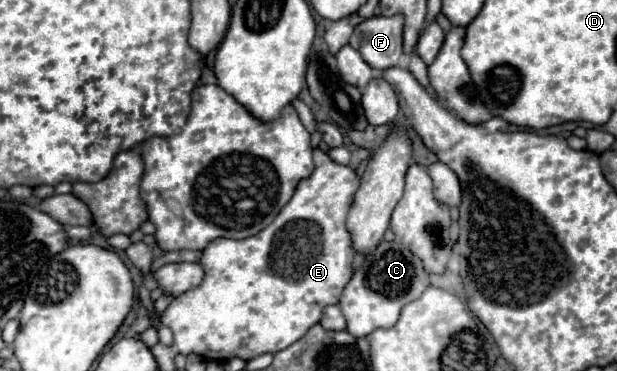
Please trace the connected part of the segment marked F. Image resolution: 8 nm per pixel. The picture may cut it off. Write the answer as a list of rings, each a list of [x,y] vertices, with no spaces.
[[[372,16],[360,22],[350,38],[350,46],[360,50],[360,56],[374,70],[388,70],[398,66],[402,56],[402,24],[404,18]]]

